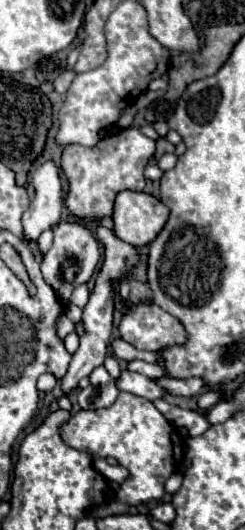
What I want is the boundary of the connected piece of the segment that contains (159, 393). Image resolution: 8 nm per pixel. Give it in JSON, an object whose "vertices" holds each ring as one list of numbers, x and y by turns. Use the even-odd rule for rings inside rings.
{"vertices":[[122,371,116,385,118,385,120,391,128,391,128,393,144,397,148,401,156,401,156,399,162,399,166,395,164,389,160,389,160,385,156,385,154,379,150,379,146,375,140,375,140,373]]}

